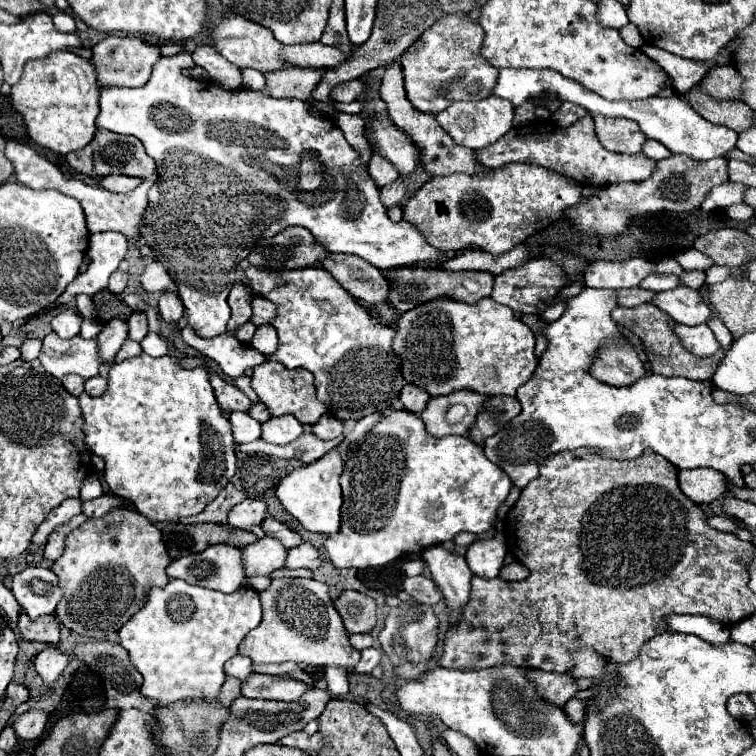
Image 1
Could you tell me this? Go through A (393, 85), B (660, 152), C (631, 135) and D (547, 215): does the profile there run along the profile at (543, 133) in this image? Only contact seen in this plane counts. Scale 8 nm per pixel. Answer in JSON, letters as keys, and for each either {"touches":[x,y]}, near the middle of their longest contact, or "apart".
{"A":{"touches":[480,161]},"B":{"touches":[648,156]},"C":{"touches":[604,146]},"D":{"touches":[542,167]}}

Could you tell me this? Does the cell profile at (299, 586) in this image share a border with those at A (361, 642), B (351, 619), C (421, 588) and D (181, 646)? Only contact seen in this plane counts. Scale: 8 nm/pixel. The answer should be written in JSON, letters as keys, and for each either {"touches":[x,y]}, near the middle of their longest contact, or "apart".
{"A":{"touches":[350,643]},"B":{"touches":[340,617]},"C":"apart","D":{"touches":[256,626]}}

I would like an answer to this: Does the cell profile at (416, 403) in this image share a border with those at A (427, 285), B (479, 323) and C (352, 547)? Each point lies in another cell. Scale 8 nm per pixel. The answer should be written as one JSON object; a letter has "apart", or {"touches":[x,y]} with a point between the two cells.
{"A":"apart","B":{"touches":[420,387]},"C":{"touches":[411,412]}}

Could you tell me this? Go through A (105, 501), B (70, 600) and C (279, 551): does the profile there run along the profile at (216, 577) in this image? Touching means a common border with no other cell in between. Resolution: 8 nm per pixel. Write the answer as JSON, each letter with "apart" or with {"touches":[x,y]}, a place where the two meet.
{"A":"apart","B":{"touches":[166,568]},"C":{"touches":[243,564]}}

